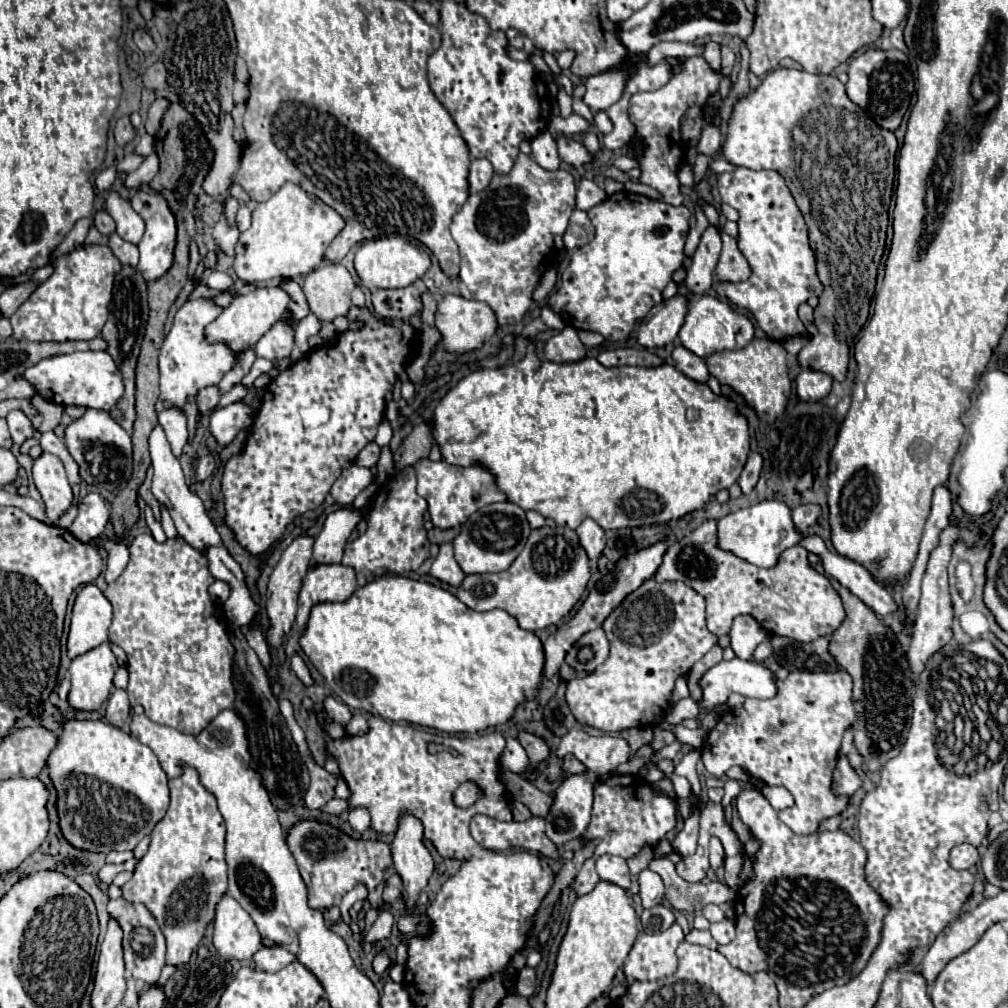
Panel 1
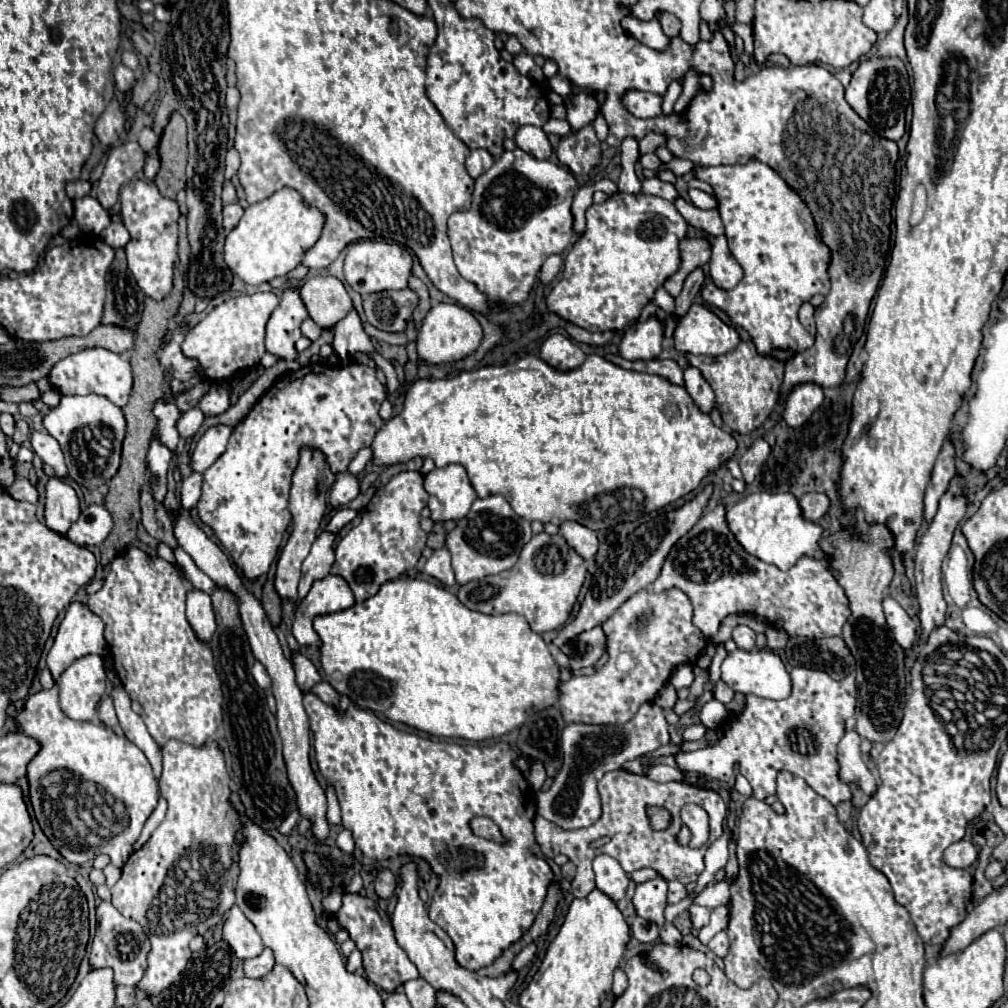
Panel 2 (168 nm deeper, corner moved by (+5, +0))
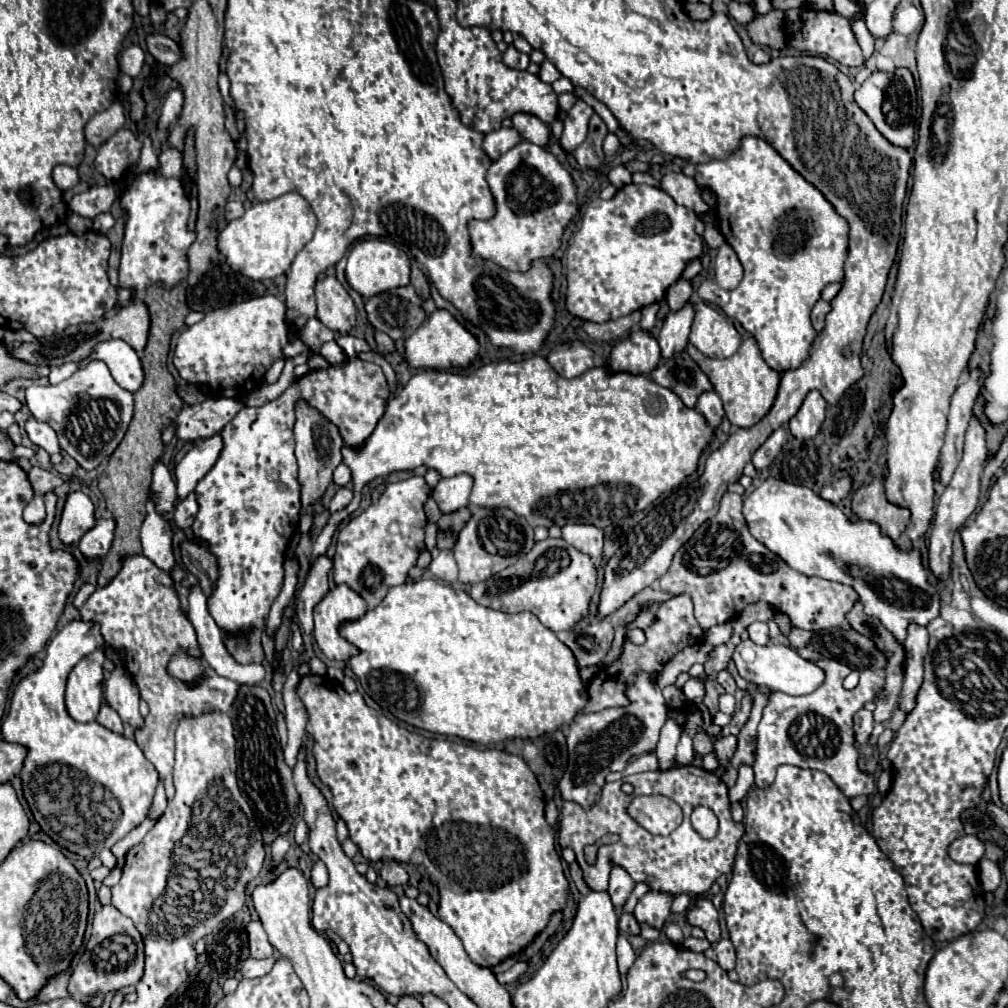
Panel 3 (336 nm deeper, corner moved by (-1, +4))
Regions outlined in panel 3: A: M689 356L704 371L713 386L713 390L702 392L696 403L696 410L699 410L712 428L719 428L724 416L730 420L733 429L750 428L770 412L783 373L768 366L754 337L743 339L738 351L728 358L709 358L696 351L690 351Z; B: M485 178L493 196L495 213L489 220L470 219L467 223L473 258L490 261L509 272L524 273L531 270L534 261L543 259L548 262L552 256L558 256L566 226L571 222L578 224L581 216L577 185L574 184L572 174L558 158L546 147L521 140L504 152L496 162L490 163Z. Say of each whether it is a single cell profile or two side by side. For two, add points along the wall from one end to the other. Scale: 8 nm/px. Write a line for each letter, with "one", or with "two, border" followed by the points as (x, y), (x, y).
A: two, border (713, 388), (722, 402), (725, 415)
B: one

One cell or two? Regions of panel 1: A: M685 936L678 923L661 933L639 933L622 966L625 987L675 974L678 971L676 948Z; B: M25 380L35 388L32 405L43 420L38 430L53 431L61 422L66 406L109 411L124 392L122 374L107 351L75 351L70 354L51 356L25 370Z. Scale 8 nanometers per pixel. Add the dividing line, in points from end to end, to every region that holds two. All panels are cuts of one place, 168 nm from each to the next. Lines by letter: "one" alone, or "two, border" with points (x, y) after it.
A: one
B: two, border (36, 393), (50, 401), (64, 407)

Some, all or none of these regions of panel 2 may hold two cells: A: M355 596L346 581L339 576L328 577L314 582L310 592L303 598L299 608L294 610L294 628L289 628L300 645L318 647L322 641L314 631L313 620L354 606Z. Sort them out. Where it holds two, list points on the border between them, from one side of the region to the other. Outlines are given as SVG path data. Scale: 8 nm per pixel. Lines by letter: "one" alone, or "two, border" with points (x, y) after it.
A: one

